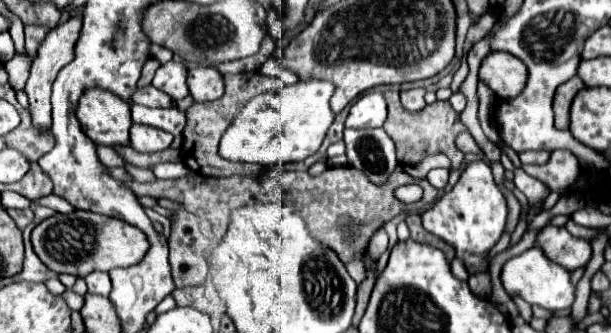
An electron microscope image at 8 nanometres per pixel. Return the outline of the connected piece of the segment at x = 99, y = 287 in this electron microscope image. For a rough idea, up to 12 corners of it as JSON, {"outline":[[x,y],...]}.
{"outline":[[92,272],[84,280],[88,292],[108,296],[108,272]]}

